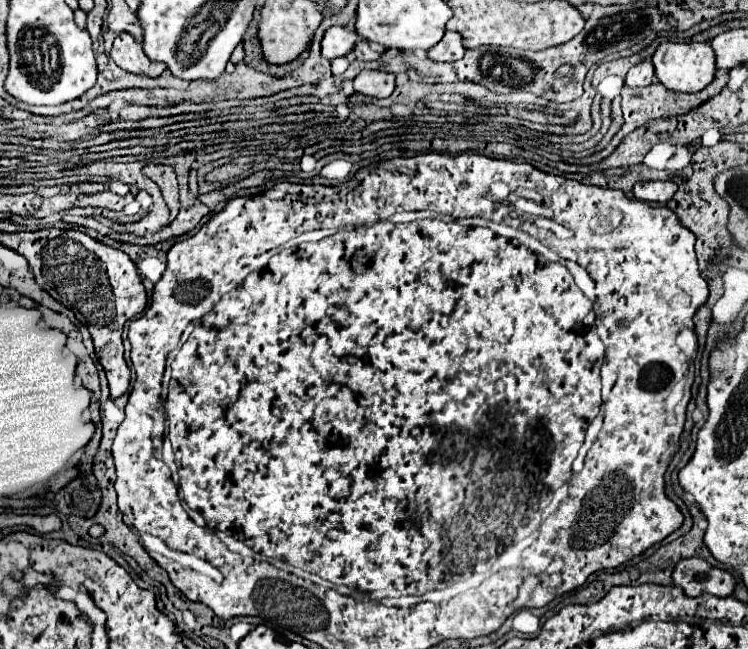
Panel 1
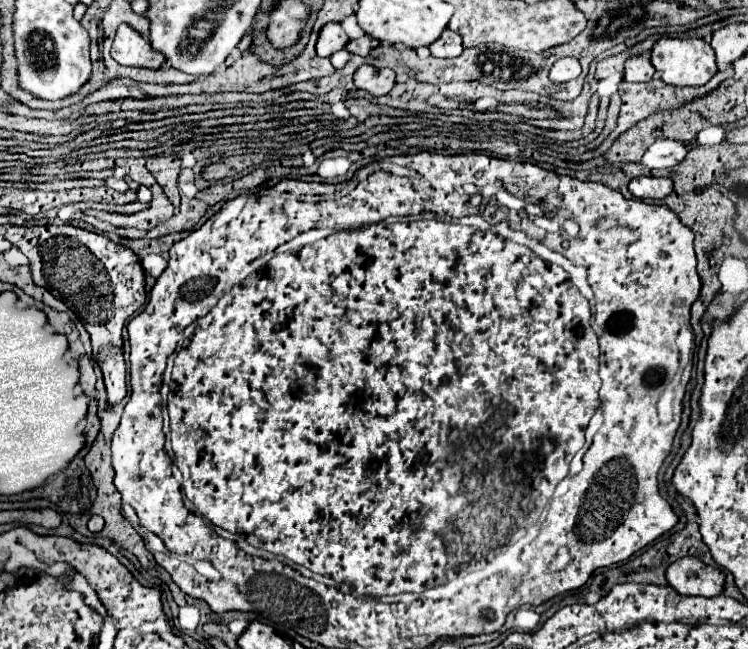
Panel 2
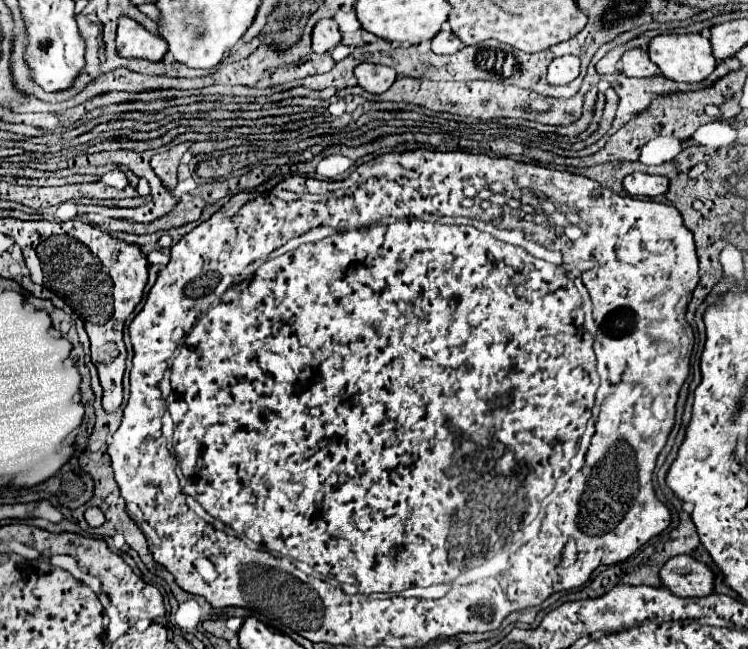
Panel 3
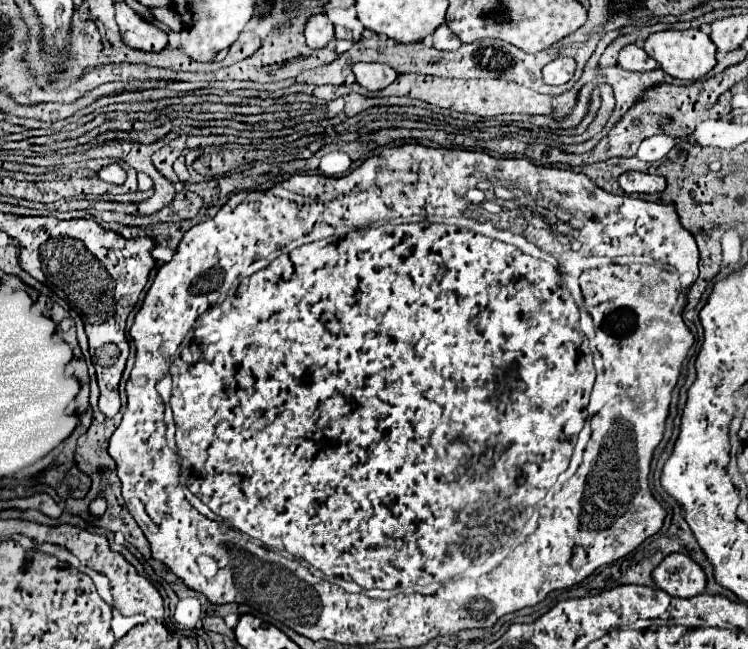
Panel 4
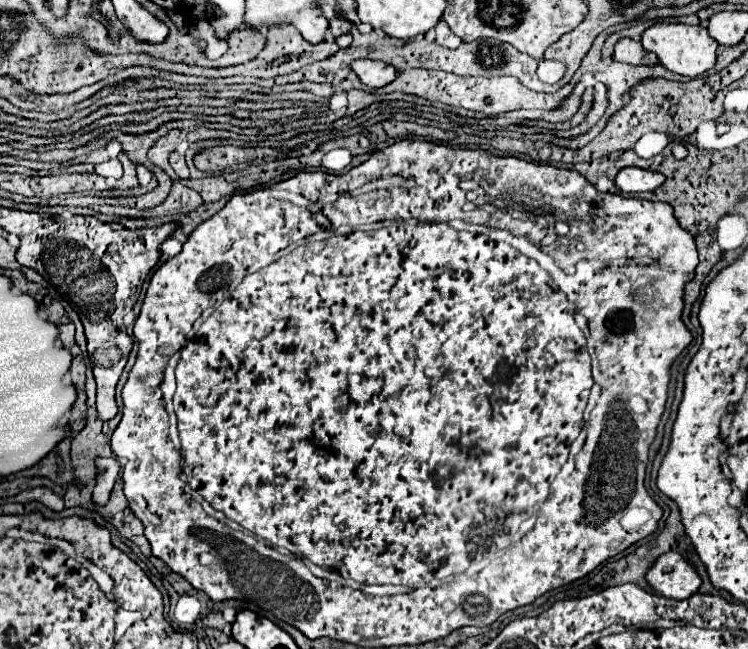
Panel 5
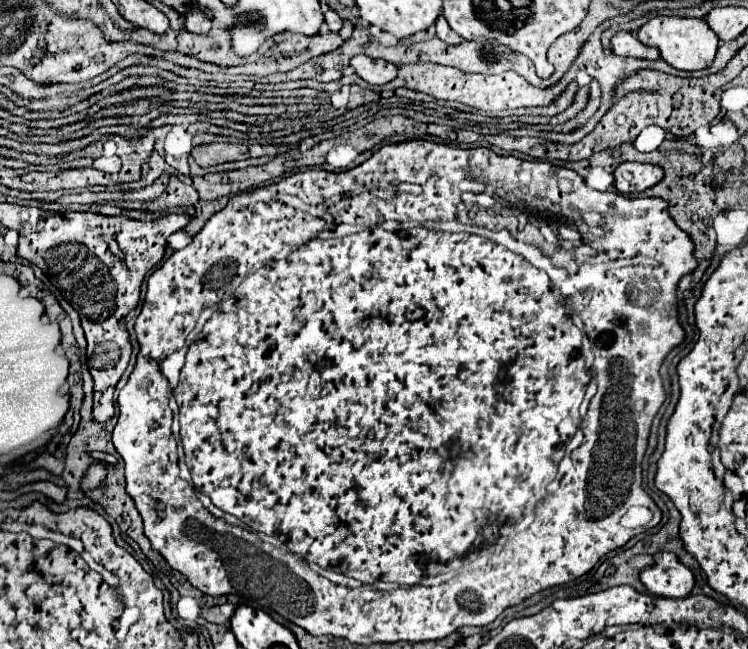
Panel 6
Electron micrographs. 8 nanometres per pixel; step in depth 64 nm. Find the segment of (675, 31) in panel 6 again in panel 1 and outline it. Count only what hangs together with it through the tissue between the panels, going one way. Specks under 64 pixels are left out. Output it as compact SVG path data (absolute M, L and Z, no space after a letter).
M664 42L652 56L652 64L656 68L660 84L664 84L672 92L700 92L714 80L716 74L716 54L706 42Z

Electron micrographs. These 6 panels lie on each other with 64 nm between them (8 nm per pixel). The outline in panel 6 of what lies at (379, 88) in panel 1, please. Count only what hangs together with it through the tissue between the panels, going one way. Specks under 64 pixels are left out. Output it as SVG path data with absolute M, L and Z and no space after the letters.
M354 56L350 60L350 66L364 82L378 84L378 86L392 82L398 74L398 68L394 64L388 64L386 60L376 60L370 56Z

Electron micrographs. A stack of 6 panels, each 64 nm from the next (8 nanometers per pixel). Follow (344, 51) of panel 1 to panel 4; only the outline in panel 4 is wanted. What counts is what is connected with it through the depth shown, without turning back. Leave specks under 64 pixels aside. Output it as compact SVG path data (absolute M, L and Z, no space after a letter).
M312 16L306 24L306 42L310 48L320 50L334 40L334 24L326 16Z

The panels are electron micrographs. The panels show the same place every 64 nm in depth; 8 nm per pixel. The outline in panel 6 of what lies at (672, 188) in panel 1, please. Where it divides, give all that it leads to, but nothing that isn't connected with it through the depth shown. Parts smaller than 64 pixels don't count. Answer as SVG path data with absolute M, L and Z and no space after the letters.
M624 162L614 172L614 186L622 194L634 194L656 186L662 178L664 178L664 170L660 166Z

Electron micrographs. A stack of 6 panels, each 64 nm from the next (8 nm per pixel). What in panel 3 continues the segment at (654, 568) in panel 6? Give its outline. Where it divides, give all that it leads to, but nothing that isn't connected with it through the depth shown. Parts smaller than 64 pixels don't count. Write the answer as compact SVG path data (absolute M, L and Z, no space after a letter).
M674 556L660 570L662 584L676 596L708 596L714 592L714 572L692 556Z

